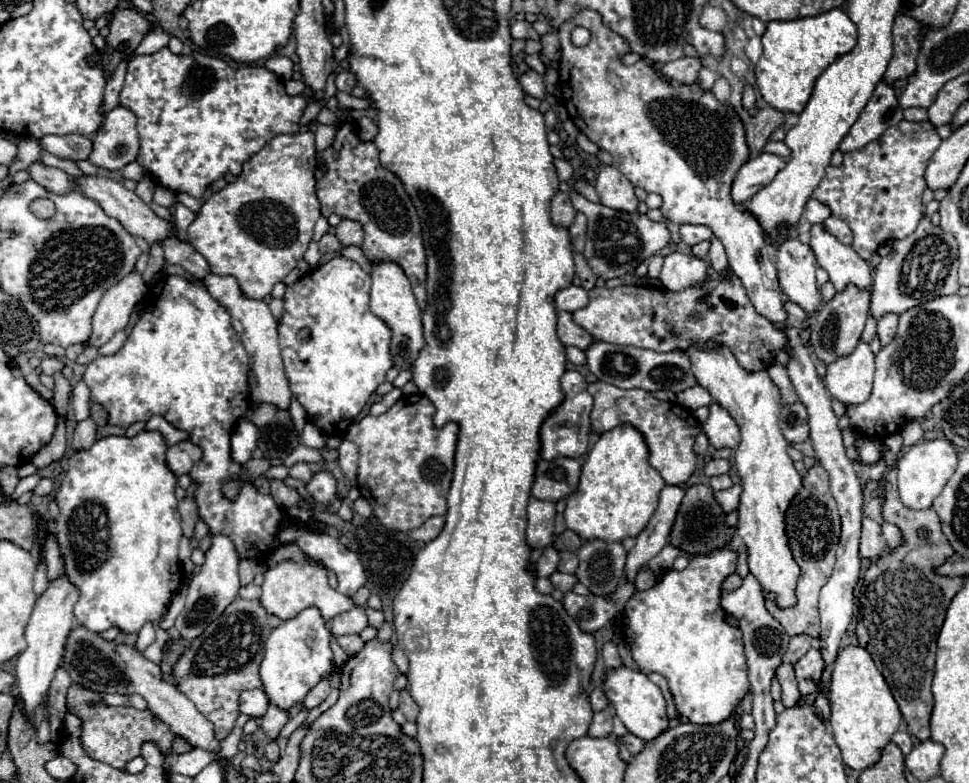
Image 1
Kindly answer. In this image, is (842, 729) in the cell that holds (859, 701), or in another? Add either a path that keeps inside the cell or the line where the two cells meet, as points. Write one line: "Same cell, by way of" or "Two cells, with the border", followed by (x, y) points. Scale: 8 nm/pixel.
Same cell, by way of (840, 728)

